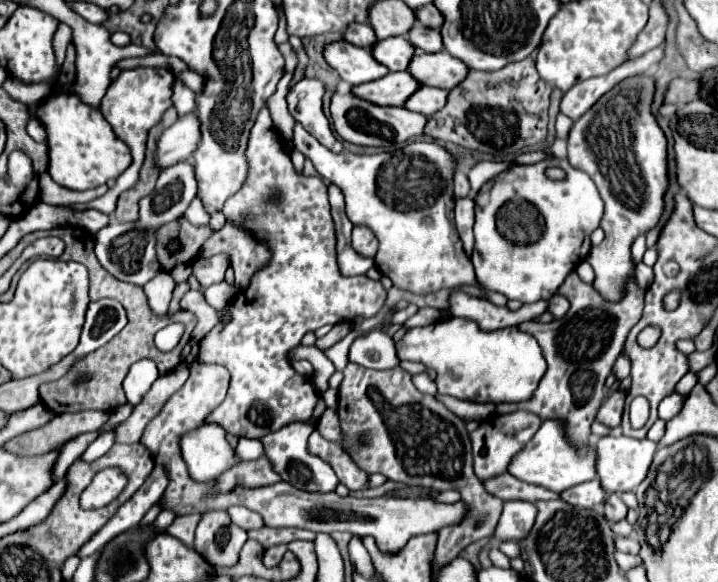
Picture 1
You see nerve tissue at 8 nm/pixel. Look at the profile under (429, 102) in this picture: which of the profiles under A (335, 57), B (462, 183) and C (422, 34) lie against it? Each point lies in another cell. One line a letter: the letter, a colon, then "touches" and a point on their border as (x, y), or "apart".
A: apart
B: apart
C: apart

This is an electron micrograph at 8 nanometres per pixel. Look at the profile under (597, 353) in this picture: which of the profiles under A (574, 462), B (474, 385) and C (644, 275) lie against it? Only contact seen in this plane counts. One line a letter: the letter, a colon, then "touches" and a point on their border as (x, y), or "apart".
A: touches (567, 432)
B: touches (543, 374)
C: touches (638, 284)

